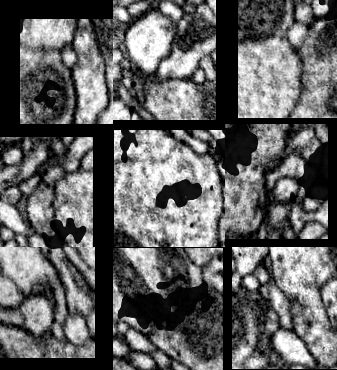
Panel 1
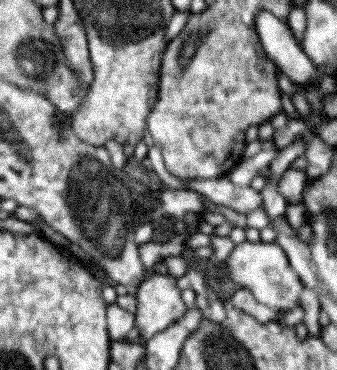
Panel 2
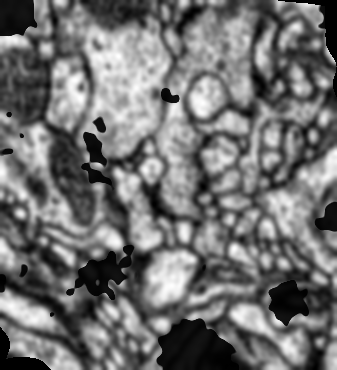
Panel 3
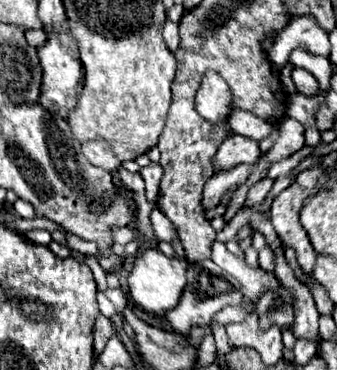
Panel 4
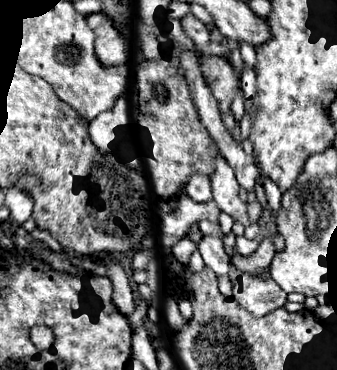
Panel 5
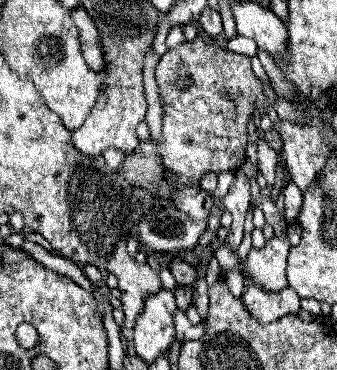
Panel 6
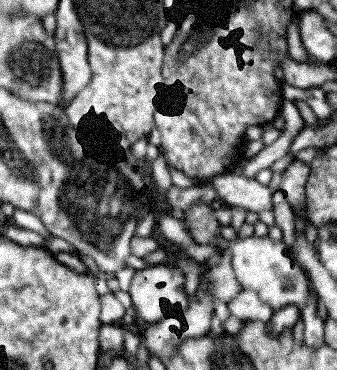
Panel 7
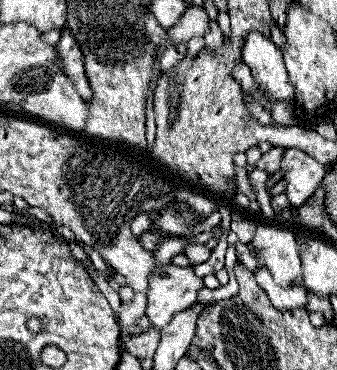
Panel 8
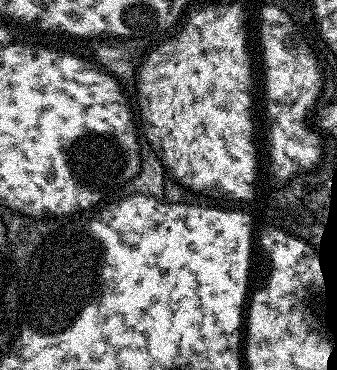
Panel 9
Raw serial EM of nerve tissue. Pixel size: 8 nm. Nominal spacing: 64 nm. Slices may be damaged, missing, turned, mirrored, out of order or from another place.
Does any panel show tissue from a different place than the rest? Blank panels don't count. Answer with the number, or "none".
9

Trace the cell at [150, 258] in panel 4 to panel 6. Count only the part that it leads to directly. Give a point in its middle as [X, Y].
[156, 330]

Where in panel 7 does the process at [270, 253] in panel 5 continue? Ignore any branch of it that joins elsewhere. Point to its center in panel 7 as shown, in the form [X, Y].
[267, 267]

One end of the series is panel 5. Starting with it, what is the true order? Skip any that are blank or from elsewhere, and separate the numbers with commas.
5, 6, 8, 2, 7, 1, 4, 3

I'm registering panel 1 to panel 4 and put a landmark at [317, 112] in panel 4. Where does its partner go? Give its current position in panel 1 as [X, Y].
[287, 216]

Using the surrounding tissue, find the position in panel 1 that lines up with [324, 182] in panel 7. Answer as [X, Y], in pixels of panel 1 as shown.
[70, 207]

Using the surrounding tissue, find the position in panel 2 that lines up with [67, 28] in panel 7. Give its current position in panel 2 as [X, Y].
[64, 25]

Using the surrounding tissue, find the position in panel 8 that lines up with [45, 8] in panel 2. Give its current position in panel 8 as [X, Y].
[41, 39]

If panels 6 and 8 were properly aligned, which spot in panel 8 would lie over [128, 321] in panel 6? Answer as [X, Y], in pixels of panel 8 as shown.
[138, 306]

